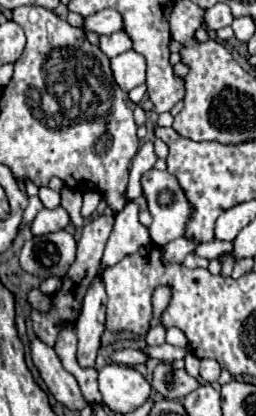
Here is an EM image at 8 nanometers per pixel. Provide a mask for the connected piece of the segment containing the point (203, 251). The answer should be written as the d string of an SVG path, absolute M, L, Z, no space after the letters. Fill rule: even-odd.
M210 241L208 245L198 245L196 249L194 249L194 253L198 255L198 257L204 257L204 259L216 259L220 253L228 253L232 249L232 243L228 243L228 241Z

